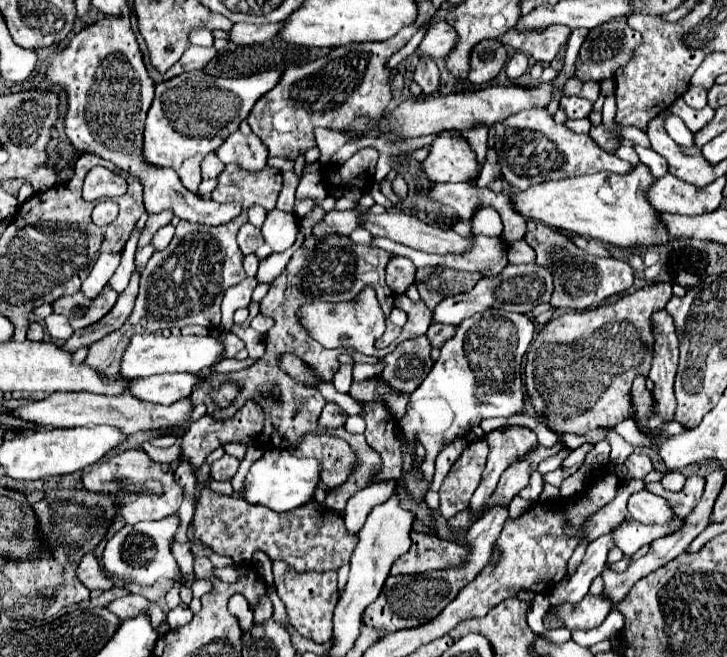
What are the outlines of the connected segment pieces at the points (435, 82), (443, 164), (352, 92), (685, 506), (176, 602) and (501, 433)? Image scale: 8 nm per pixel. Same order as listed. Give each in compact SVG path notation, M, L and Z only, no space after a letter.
M421 59L417 63L415 83L423 89L423 95L433 95L441 89L441 73L431 59Z
M441 133L431 145L431 153L423 163L423 171L431 181L457 183L475 181L479 177L479 163L475 163L475 153L467 147L467 139Z
M423 1L419 3L417 21L387 41L343 45L317 61L287 67L279 83L255 103L251 115L247 117L253 133L267 145L269 156L297 158L299 154L317 145L313 135L317 127L343 131L355 121L355 117L371 117L373 121L379 121L391 101L389 71L385 69L385 63L393 53L405 47L405 43L419 31L419 27L423 27L425 21L429 21L433 15L433 3Z
M691 475L691 477L687 477L683 489L677 491L677 493L663 489L659 481L657 481L657 483L647 483L645 487L647 487L651 493L657 493L657 495L661 495L663 499L667 499L669 505L673 507L673 511L675 511L679 517L685 517L685 515L689 515L689 513L693 511L693 507L699 503L699 499L701 499L701 495L703 495L703 489L705 489L705 477L701 477L701 475Z
M173 583L173 585L171 585L171 589L169 589L169 593L165 595L165 601L167 601L167 607L169 607L169 609L175 609L175 607L179 607L179 605L181 605L181 597L179 597L181 587L183 587L183 585Z
M507 425L487 433L487 439L491 439L491 451L487 457L483 479L469 503L471 515L483 513L483 507L491 497L491 491L495 491L501 473L511 465L511 461L527 453L537 443L537 437L529 427L507 427Z

